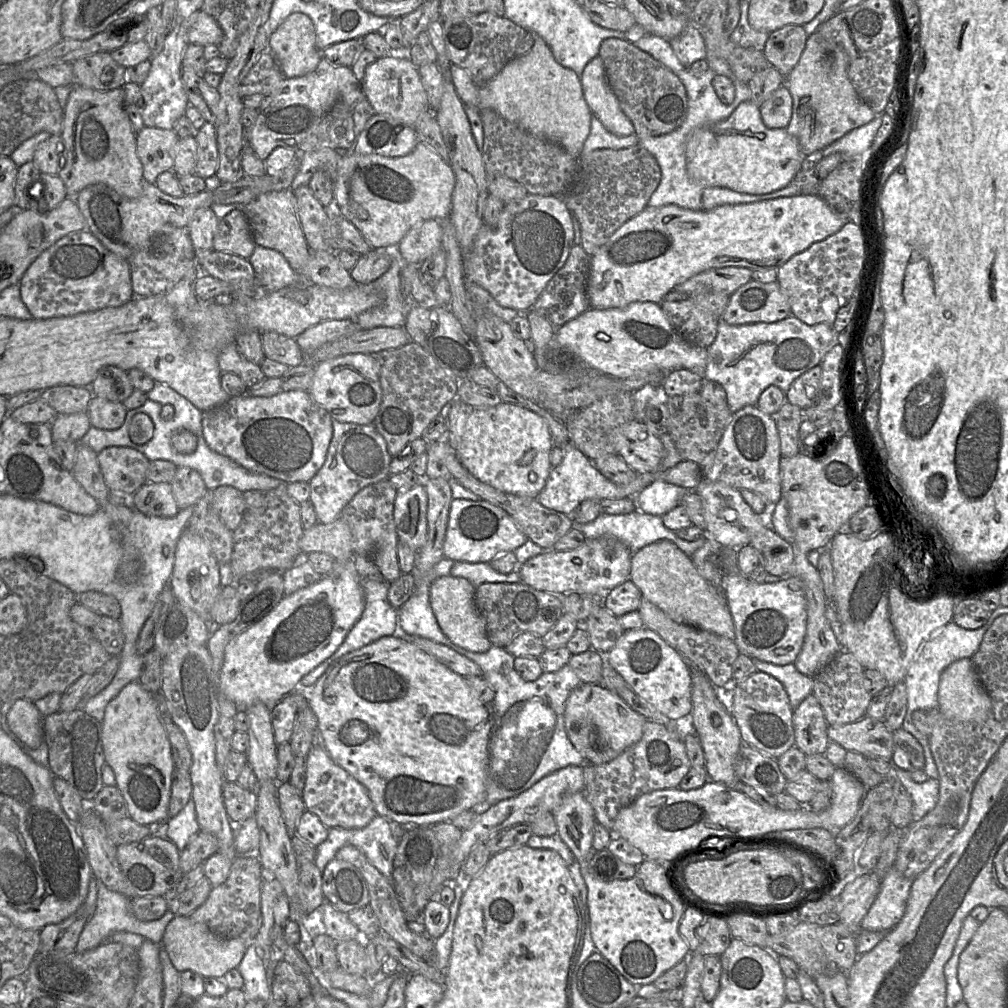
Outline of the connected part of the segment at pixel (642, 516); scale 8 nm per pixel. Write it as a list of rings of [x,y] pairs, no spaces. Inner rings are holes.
[[[638,509],[628,514],[619,515],[600,513],[600,515],[593,521],[585,524],[573,521],[572,528],[580,530],[586,539],[595,539],[602,536],[614,536],[620,542],[622,542],[632,554],[648,544],[657,542],[659,540],[669,540],[673,542],[683,553],[691,558],[693,553],[697,549],[701,548],[706,540],[703,537],[695,541],[683,540],[676,535],[676,532],[665,527],[660,516],[647,514]]]

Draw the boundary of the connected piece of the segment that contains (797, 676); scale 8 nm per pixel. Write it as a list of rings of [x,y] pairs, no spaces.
[[[753,659],[753,662],[758,671],[765,672],[781,682],[793,710],[812,694],[813,678],[800,673],[793,663],[780,666],[759,659]]]

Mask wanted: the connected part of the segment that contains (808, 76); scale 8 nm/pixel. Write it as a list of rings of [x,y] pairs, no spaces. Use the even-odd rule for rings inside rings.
[[[816,31],[809,35],[799,62],[785,78],[785,85],[793,99],[792,117],[786,131],[798,140],[800,150],[806,156],[824,149],[876,117],[854,89],[847,68],[846,52],[826,52],[824,41]]]

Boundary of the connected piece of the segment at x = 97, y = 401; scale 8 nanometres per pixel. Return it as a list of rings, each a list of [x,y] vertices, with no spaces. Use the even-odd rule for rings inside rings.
[[[94,395],[89,403],[88,414],[91,425],[103,430],[120,428],[128,409],[123,402],[114,402]]]

